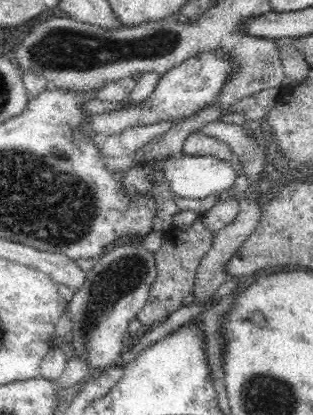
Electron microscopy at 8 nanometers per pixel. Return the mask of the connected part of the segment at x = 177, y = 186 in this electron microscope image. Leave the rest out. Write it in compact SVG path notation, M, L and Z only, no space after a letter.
M182 154L166 159L163 174L174 195L190 200L202 200L226 191L238 177L229 161Z

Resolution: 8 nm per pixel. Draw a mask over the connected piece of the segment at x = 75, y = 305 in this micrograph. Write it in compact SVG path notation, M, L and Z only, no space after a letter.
M142 242L114 247L87 272L82 288L69 304L68 318L72 322L73 356L88 360L92 374L97 374L114 361L118 361L125 344L124 335L130 321L146 306L150 289L158 277L155 253L148 251Z

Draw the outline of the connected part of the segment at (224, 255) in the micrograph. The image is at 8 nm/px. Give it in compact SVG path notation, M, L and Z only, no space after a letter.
M242 194L238 197L239 209L234 216L234 220L230 220L224 228L221 228L214 237L212 248L206 253L201 260L200 268L196 274L194 290L191 296L194 296L193 302L204 304L214 290L221 284L226 282L226 263L234 256L234 253L244 244L244 241L255 231L256 225L261 217L261 206L256 198Z

